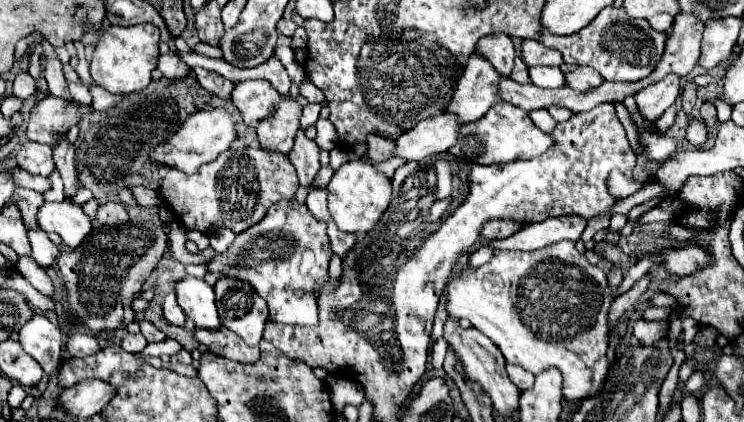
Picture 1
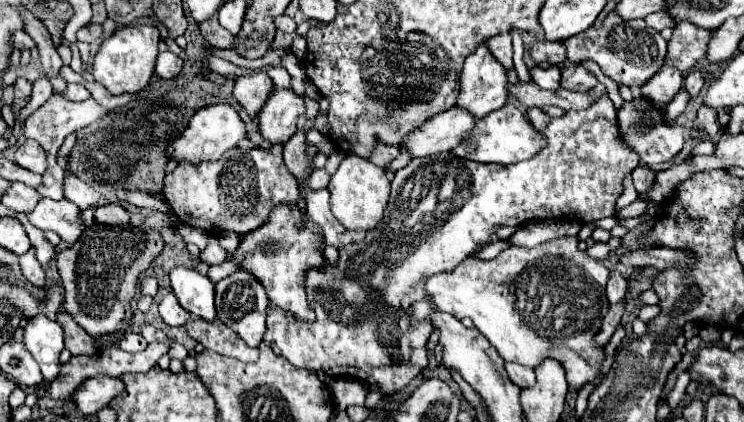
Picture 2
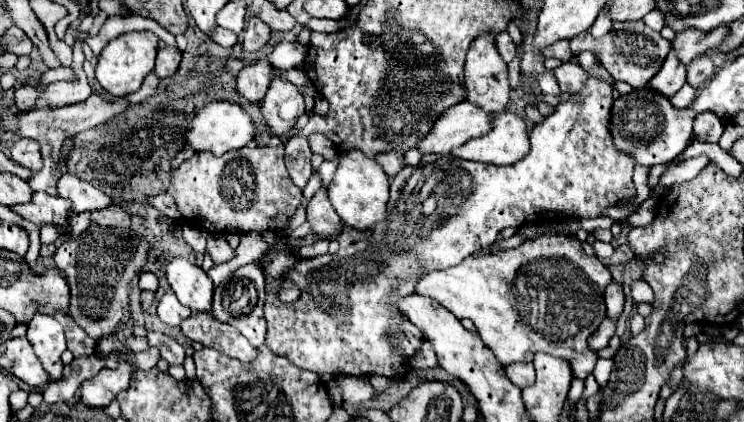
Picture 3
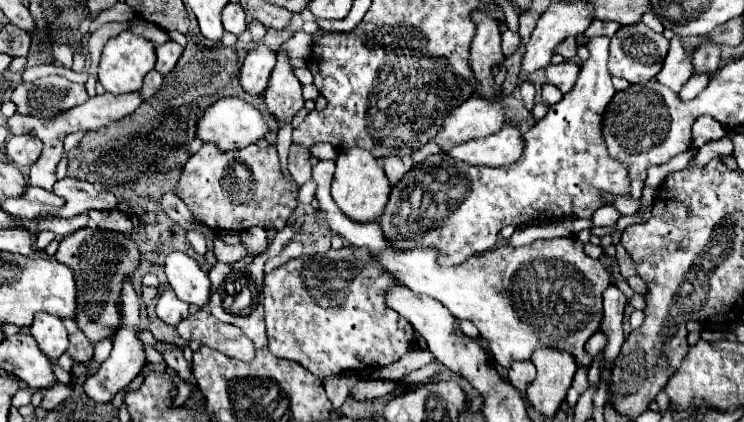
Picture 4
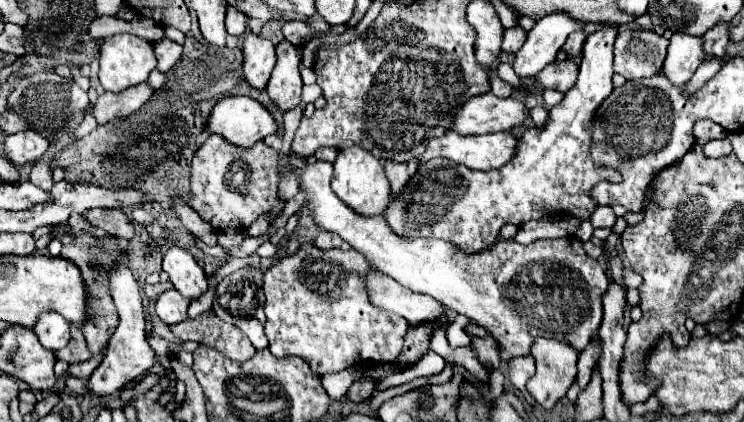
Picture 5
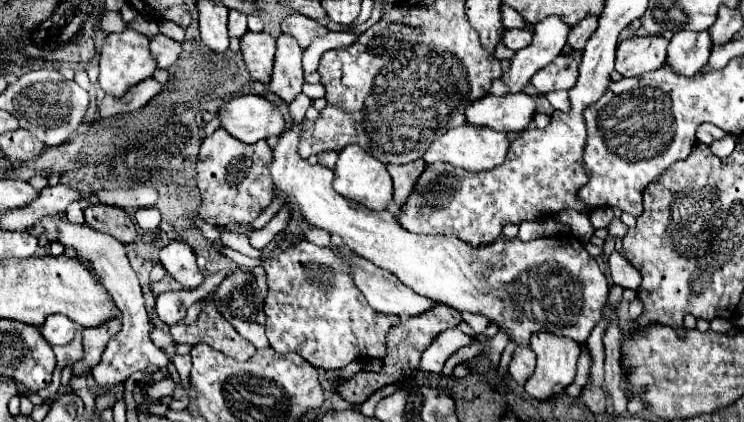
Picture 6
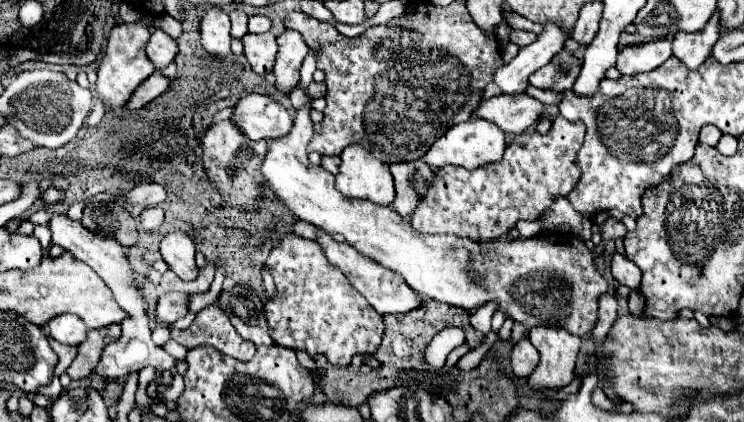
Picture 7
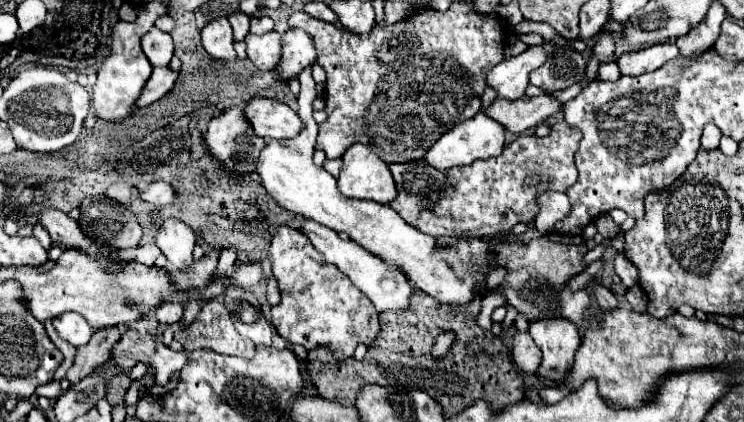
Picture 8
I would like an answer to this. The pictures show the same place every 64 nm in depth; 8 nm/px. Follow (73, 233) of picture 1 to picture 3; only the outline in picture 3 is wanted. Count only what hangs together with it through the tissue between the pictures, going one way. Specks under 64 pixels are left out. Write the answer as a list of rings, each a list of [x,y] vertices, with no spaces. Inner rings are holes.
[[[34,192],[32,202],[24,204],[24,206],[14,206],[12,212],[20,214],[24,220],[34,222],[36,226],[44,226],[44,224],[60,226],[64,230],[64,234],[68,234],[72,202],[68,202],[64,198],[48,196],[46,192]]]

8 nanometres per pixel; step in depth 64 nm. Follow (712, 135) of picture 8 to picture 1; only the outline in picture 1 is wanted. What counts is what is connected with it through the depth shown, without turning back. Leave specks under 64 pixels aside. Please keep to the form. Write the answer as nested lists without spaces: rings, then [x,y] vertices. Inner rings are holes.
[[[706,100],[706,102],[702,104],[700,116],[702,116],[702,120],[704,120],[708,126],[712,126],[712,124],[716,122],[716,108],[714,108],[714,104],[712,104],[710,100]]]

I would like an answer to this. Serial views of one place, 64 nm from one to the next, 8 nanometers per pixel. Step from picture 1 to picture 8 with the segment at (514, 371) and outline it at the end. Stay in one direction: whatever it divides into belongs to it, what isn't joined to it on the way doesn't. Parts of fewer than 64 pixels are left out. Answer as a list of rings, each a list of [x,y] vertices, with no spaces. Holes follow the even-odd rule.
[[[516,332],[514,334],[514,348],[512,348],[512,360],[514,364],[528,374],[534,374],[540,366],[542,352],[540,348],[532,342],[528,332]]]

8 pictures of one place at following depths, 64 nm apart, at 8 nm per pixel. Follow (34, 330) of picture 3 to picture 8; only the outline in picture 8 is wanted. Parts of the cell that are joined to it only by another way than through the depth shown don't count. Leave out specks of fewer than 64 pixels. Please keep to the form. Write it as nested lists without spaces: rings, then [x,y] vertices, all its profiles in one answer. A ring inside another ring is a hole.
[[[64,312],[58,318],[52,320],[58,336],[66,342],[70,342],[72,346],[82,346],[90,340],[92,336],[92,328],[88,326],[88,322],[84,322],[84,318],[76,312]]]

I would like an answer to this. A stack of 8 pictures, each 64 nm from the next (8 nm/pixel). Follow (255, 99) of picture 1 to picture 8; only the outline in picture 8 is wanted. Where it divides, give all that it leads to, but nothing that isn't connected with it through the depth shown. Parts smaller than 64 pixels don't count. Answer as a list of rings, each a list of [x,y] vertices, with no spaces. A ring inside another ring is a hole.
[[[268,32],[262,36],[248,34],[244,42],[246,42],[246,54],[258,70],[268,72],[276,68],[280,60],[280,34],[278,32]]]

